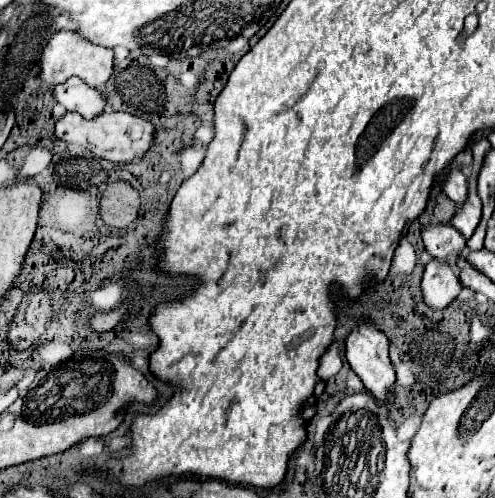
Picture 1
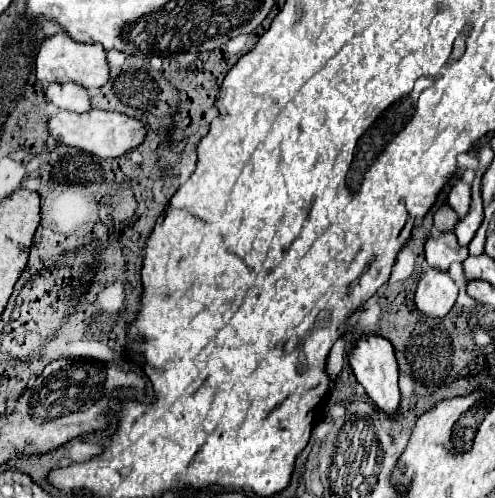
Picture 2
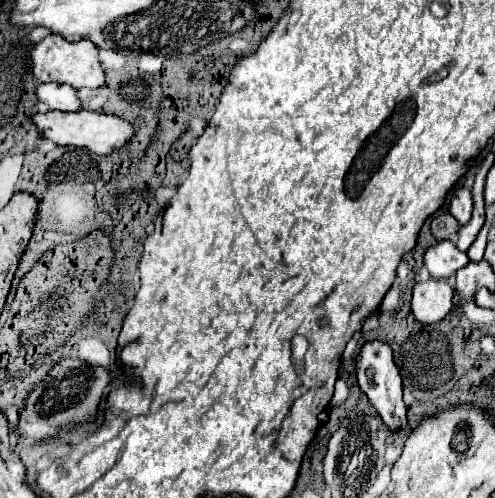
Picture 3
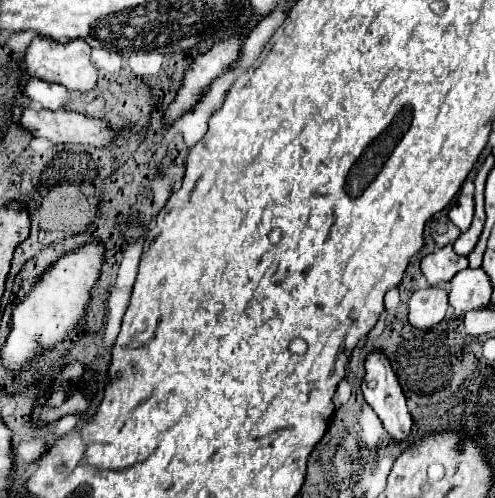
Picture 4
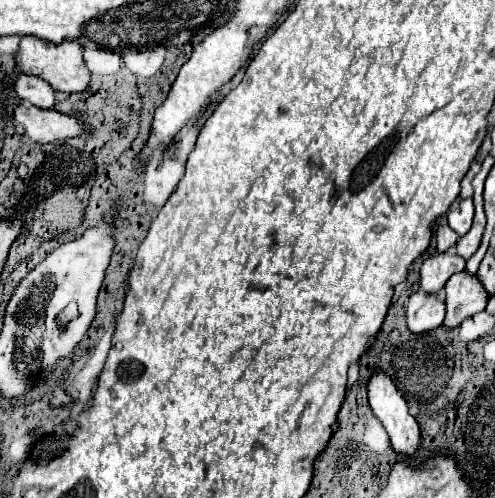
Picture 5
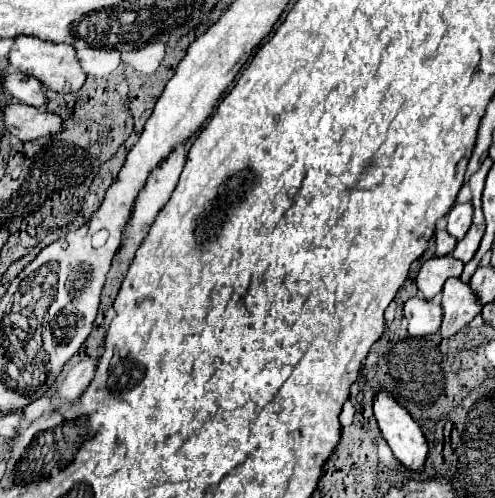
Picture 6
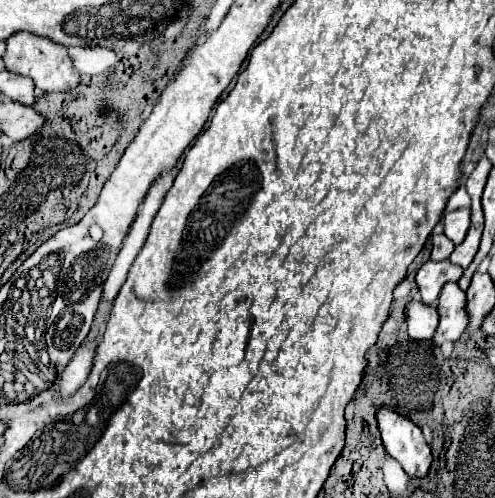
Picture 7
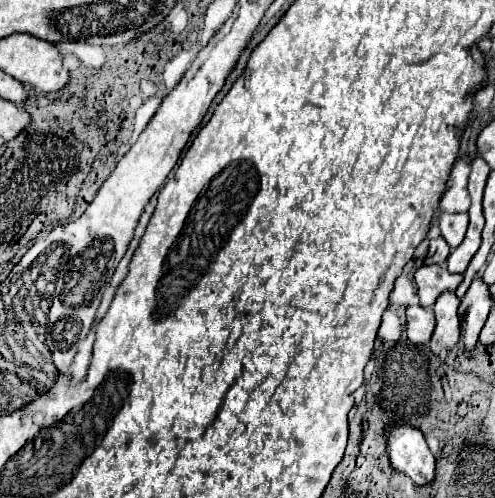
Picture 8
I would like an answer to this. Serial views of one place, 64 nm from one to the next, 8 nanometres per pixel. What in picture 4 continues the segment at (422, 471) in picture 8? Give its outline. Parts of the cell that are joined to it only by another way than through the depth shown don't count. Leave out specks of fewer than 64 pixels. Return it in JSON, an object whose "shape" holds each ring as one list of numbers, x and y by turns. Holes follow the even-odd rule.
{"shape":[[374,352,366,358,366,376,362,382,362,392,366,402,372,406,372,410,378,414,378,418,382,420,386,432,396,440,396,442,404,442,410,438,412,428,414,428,414,420,406,408,406,396,398,384,396,374,390,368,388,358,382,352]]}

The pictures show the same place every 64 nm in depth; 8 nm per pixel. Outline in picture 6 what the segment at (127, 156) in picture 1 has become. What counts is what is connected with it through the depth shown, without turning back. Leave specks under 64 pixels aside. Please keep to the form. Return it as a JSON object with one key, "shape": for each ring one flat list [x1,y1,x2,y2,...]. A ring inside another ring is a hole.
{"shape":[[20,102,4,106,4,126,18,140,34,140,46,134,56,134,62,128,62,120,42,108,32,108]]}

